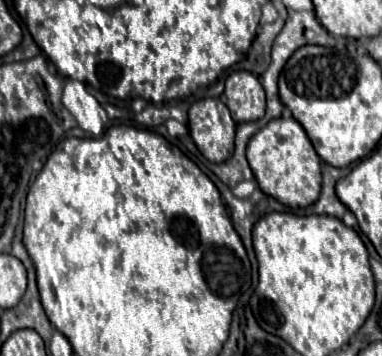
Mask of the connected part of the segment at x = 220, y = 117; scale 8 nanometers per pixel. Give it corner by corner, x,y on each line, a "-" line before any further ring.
203,99
189,109
189,133
197,149
213,163
223,163
235,149
235,121
221,99

